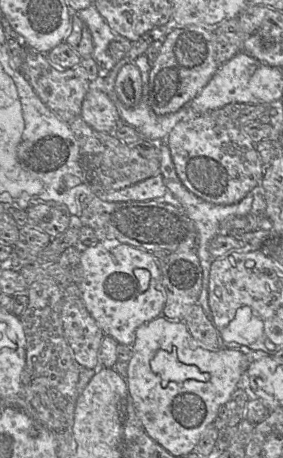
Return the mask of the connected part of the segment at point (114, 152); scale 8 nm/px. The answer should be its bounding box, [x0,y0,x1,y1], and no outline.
[69,116,160,194]

